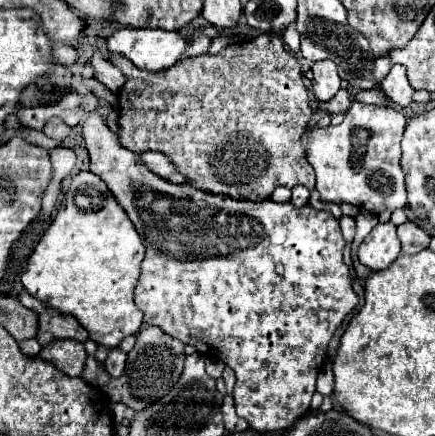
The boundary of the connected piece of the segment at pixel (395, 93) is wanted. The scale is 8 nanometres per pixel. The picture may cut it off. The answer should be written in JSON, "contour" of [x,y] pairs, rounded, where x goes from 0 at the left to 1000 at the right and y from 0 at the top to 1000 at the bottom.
{"contour":[[[906,151],[892,174],[883,174],[883,183],[874,188],[874,202],[878,211],[915,243],[943,243],[947,239],[947,197],[933,179],[933,161],[924,151]]]}

